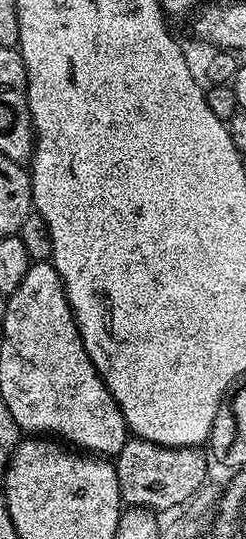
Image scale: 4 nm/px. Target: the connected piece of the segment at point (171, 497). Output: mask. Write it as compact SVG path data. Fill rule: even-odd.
M138 438L128 439L127 444L114 457L113 463L117 482L119 483L119 498L124 505L133 508L175 508L186 505L200 488L208 483L206 455L194 448L166 448L148 440Z

